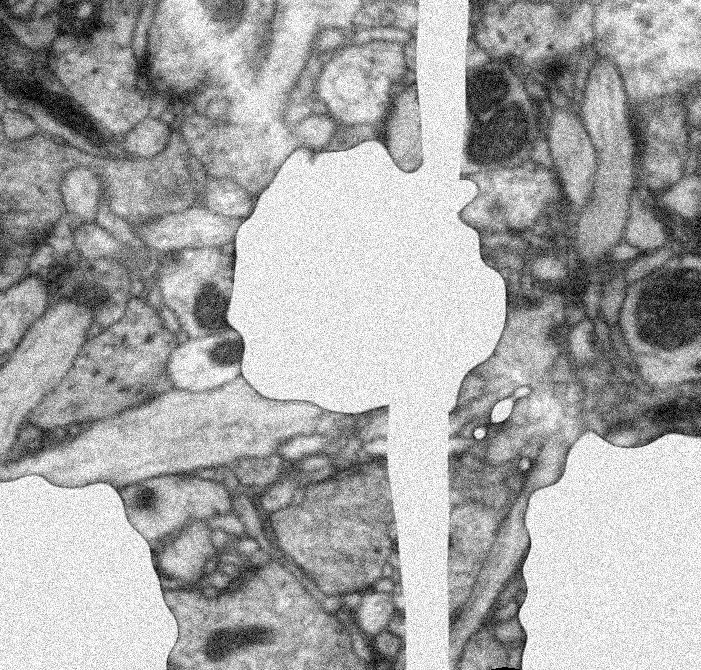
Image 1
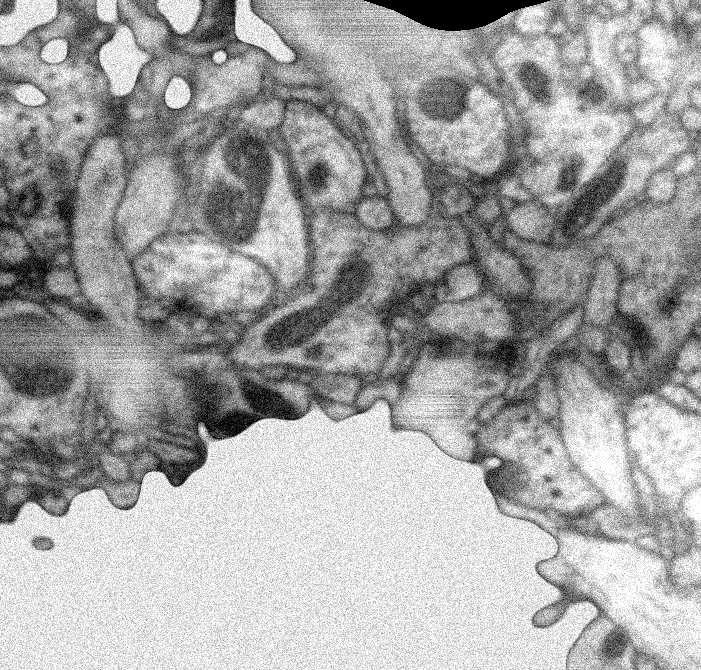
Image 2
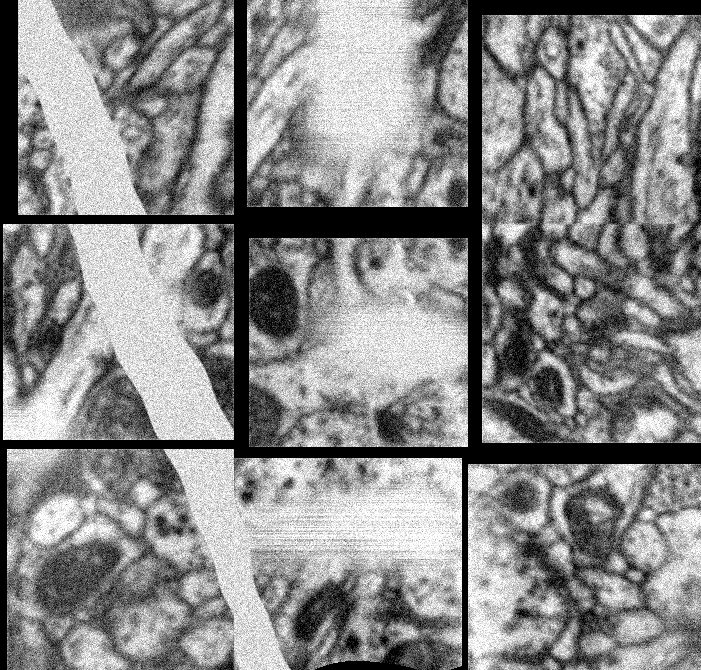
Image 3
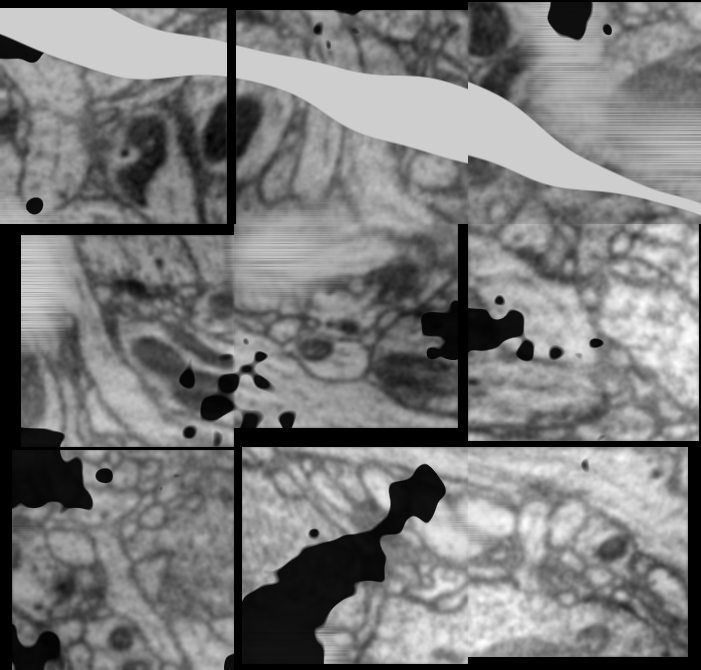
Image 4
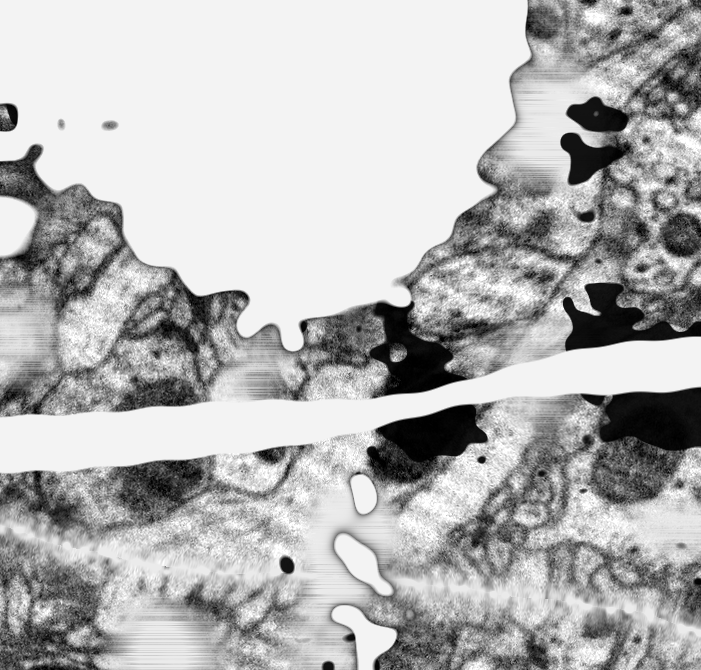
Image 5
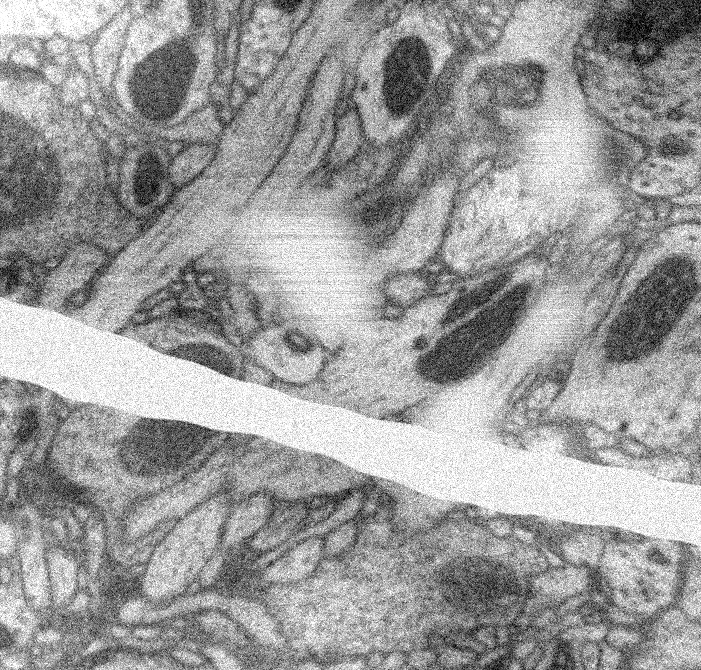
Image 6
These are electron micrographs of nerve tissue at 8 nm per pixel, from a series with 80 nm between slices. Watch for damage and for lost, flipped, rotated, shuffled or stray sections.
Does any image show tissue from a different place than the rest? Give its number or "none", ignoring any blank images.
3

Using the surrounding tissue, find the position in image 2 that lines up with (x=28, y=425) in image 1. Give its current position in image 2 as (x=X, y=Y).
(x=596, y=506)

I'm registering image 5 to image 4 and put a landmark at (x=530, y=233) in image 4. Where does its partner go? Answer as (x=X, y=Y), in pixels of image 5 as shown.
(x=103, y=244)

